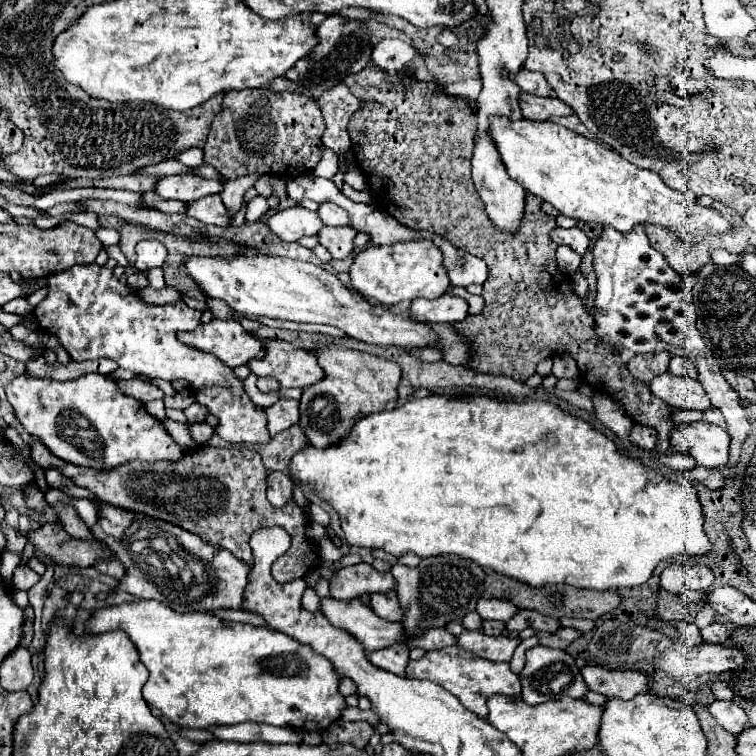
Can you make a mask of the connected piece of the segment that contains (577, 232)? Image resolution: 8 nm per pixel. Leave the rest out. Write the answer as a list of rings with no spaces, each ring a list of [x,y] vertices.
[[[556,227],[554,233],[550,233],[550,235],[552,235],[552,240],[558,245],[568,245],[574,250],[579,250],[577,253],[581,257],[586,253],[590,245],[590,239],[578,227],[574,227],[574,229],[560,229],[560,227]]]

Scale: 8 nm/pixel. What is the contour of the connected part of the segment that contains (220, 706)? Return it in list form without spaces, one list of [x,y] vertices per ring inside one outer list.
[[[138,599],[94,611],[90,633],[106,633],[114,629],[122,629],[132,637],[132,643],[138,647],[140,661],[150,671],[142,691],[146,703],[160,709],[166,719],[180,727],[208,729],[212,725],[258,721],[276,727],[296,727],[302,731],[322,733],[338,721],[346,709],[344,697],[338,691],[340,673],[336,673],[334,665],[312,647],[270,627],[234,623],[218,619],[212,613],[176,613],[158,601]]]

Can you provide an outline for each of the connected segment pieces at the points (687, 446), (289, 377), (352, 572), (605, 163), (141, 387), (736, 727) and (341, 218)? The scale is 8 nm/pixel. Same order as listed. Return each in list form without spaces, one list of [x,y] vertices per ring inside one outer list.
[[[696,421],[686,427],[672,431],[672,445],[676,451],[690,453],[698,465],[704,467],[724,467],[728,463],[728,431],[706,423]]]
[[[286,341],[266,343],[264,359],[248,363],[256,377],[274,377],[282,387],[308,387],[324,379],[314,353]]]
[[[358,563],[352,567],[344,567],[334,573],[330,581],[330,593],[334,599],[356,599],[362,593],[388,593],[396,587],[394,575],[376,571],[368,563]]]
[[[500,117],[490,119],[490,135],[494,137],[498,151],[502,155],[502,161],[506,165],[506,171],[510,177],[518,179],[522,187],[544,201],[552,203],[562,215],[572,217],[576,221],[590,221],[590,223],[600,223],[600,225],[610,225],[620,233],[630,233],[636,225],[658,225],[668,229],[670,233],[678,235],[678,239],[686,245],[700,243],[706,235],[720,235],[732,231],[732,225],[716,211],[702,207],[692,191],[676,191],[664,185],[662,177],[658,173],[640,169],[626,161],[620,153],[606,149],[558,123],[552,121],[542,121],[534,123],[530,119],[522,121],[506,121]]]
[[[130,379],[130,381],[118,381],[118,387],[122,389],[122,393],[146,403],[146,401],[152,401],[152,399],[164,399],[164,393],[154,385],[154,383],[148,383],[148,381],[142,381],[142,379]]]
[[[714,701],[712,715],[718,719],[718,723],[722,723],[722,727],[732,731],[734,735],[738,735],[742,729],[748,727],[746,713],[732,701]]]
[[[320,203],[318,215],[322,217],[322,221],[326,221],[326,225],[334,225],[334,227],[340,227],[340,225],[350,225],[350,217],[348,217],[348,213],[346,213],[344,209],[340,209],[338,205]]]

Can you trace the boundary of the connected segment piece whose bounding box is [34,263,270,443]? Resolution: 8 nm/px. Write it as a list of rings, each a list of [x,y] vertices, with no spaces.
[[[76,265],[74,269],[68,269],[66,273],[54,273],[48,277],[48,295],[46,299],[34,309],[34,317],[38,325],[60,339],[62,345],[66,345],[66,351],[70,353],[72,359],[76,361],[86,361],[86,359],[98,359],[98,357],[108,357],[114,359],[122,369],[130,369],[134,373],[142,373],[148,377],[158,377],[166,381],[174,379],[184,379],[190,383],[190,389],[196,400],[206,405],[212,415],[218,417],[218,427],[216,433],[228,441],[228,443],[268,443],[270,435],[266,429],[266,413],[262,407],[254,405],[248,393],[244,391],[244,379],[238,379],[234,371],[224,365],[220,359],[216,359],[210,353],[202,353],[198,349],[192,349],[176,339],[176,333],[180,329],[196,329],[200,325],[200,311],[190,309],[186,303],[176,301],[176,303],[166,303],[158,307],[146,305],[134,289],[128,285],[120,283],[114,273],[108,267],[100,265]]]

